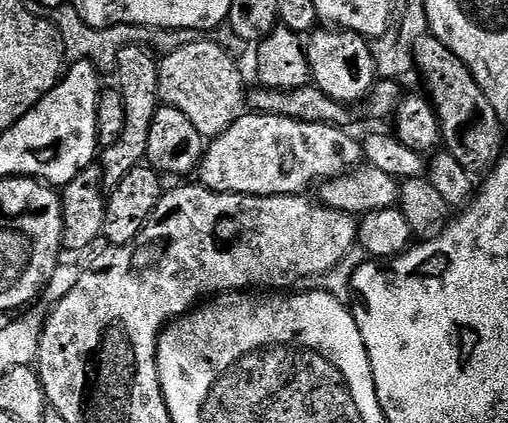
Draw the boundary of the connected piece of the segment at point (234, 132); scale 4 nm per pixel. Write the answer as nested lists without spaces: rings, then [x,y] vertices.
[[[244,114],[224,134],[207,143],[196,169],[196,180],[203,188],[224,194],[296,196],[363,163],[361,143],[350,134],[347,129],[327,124]]]

